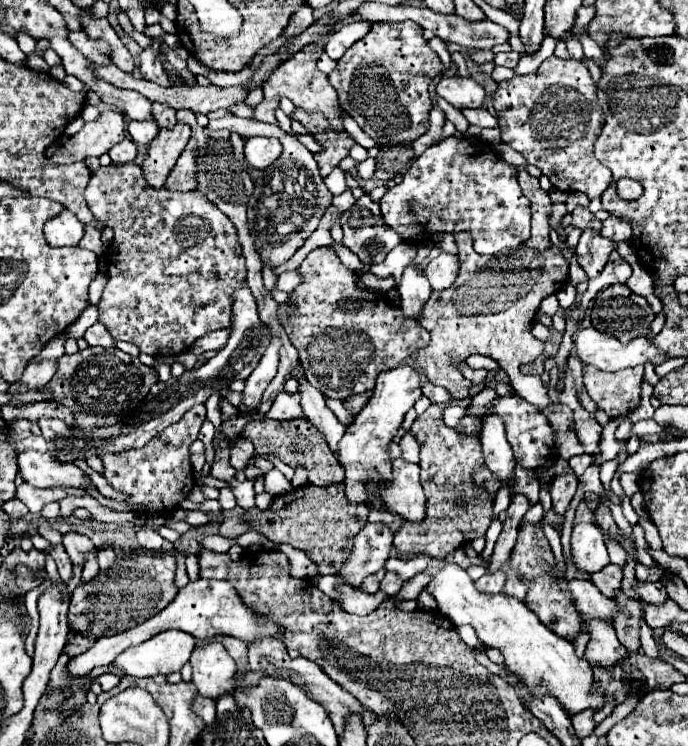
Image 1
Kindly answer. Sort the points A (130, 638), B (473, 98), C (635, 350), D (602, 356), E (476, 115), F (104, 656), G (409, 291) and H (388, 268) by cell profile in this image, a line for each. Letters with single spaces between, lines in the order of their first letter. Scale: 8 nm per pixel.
A F
B
C D
E
G
H

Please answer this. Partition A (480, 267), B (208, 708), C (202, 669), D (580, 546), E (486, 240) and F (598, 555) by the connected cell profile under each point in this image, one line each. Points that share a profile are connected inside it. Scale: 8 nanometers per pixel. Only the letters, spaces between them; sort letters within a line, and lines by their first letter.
A
B
C
D F
E

